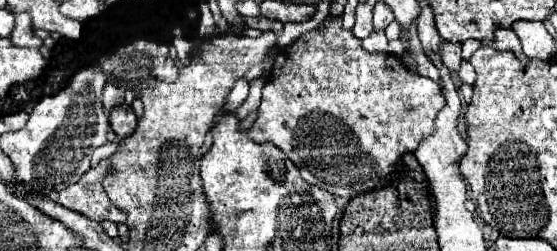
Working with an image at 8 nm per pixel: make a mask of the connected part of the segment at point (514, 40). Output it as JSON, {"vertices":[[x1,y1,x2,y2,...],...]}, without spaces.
{"vertices":[[500,28,500,30,496,32,496,40,494,40,492,44,494,44,494,48,498,48,498,50,510,50,510,52,516,52,516,54,520,56,522,64,528,64,528,62,530,62,530,60,526,58,526,54,522,52,522,48,520,48,520,40,518,40,518,36,514,34,514,30]]}

